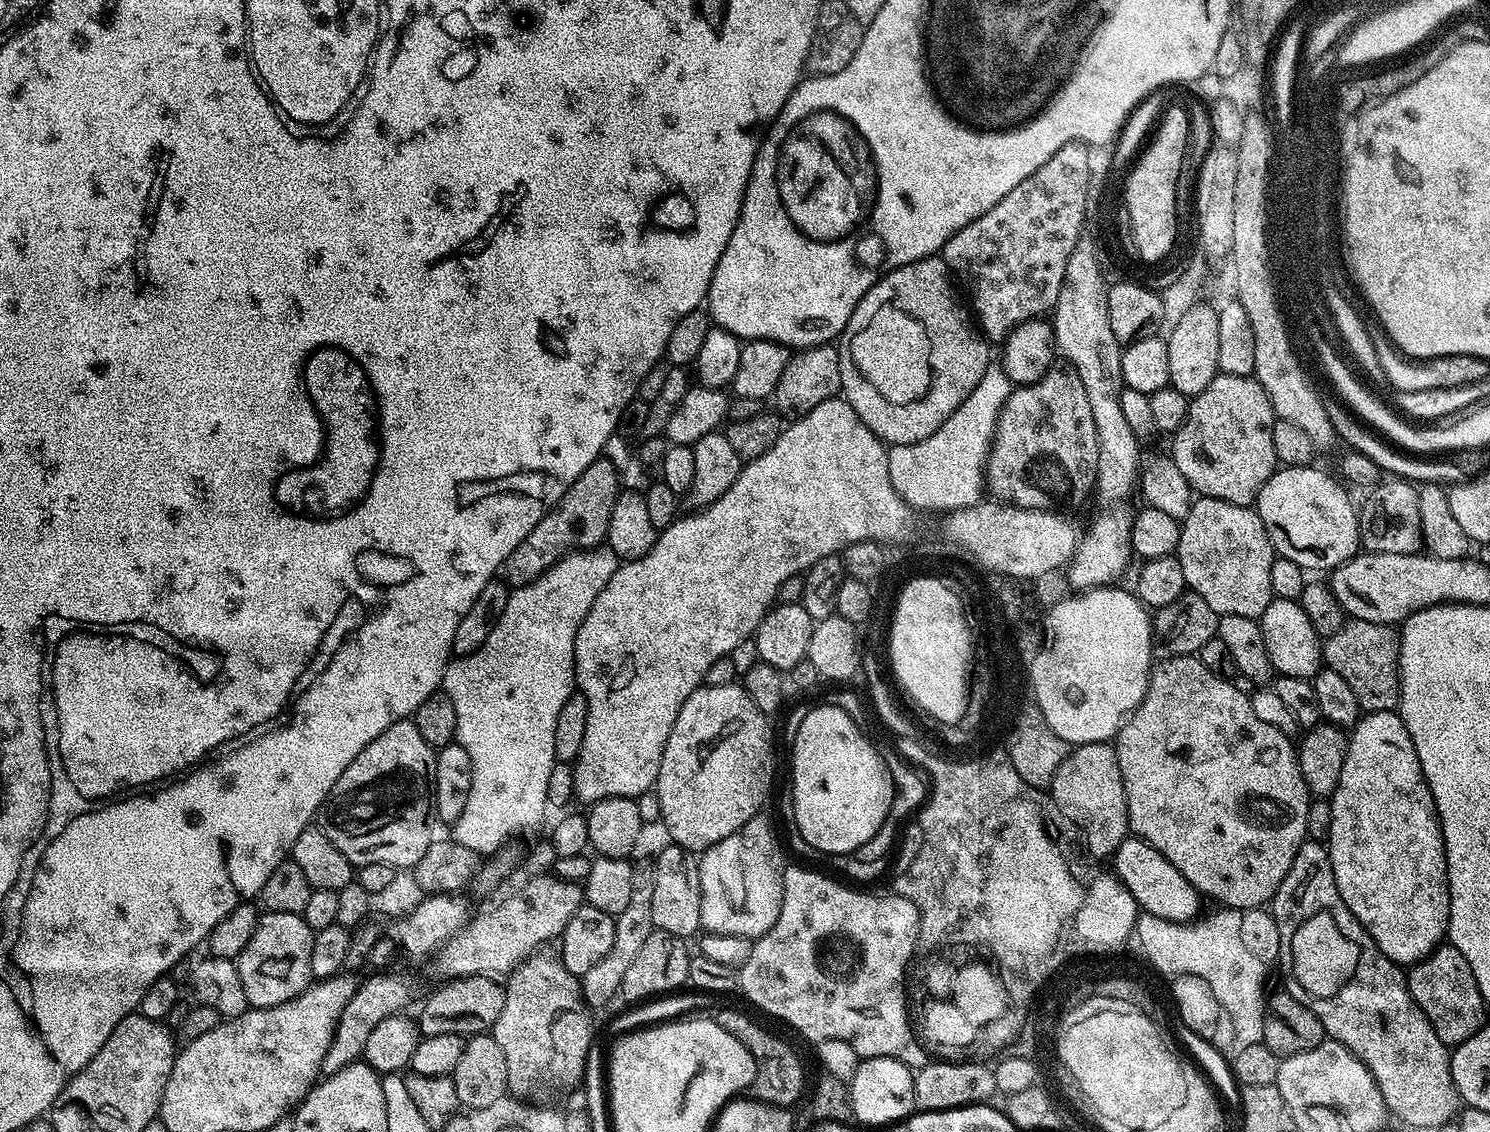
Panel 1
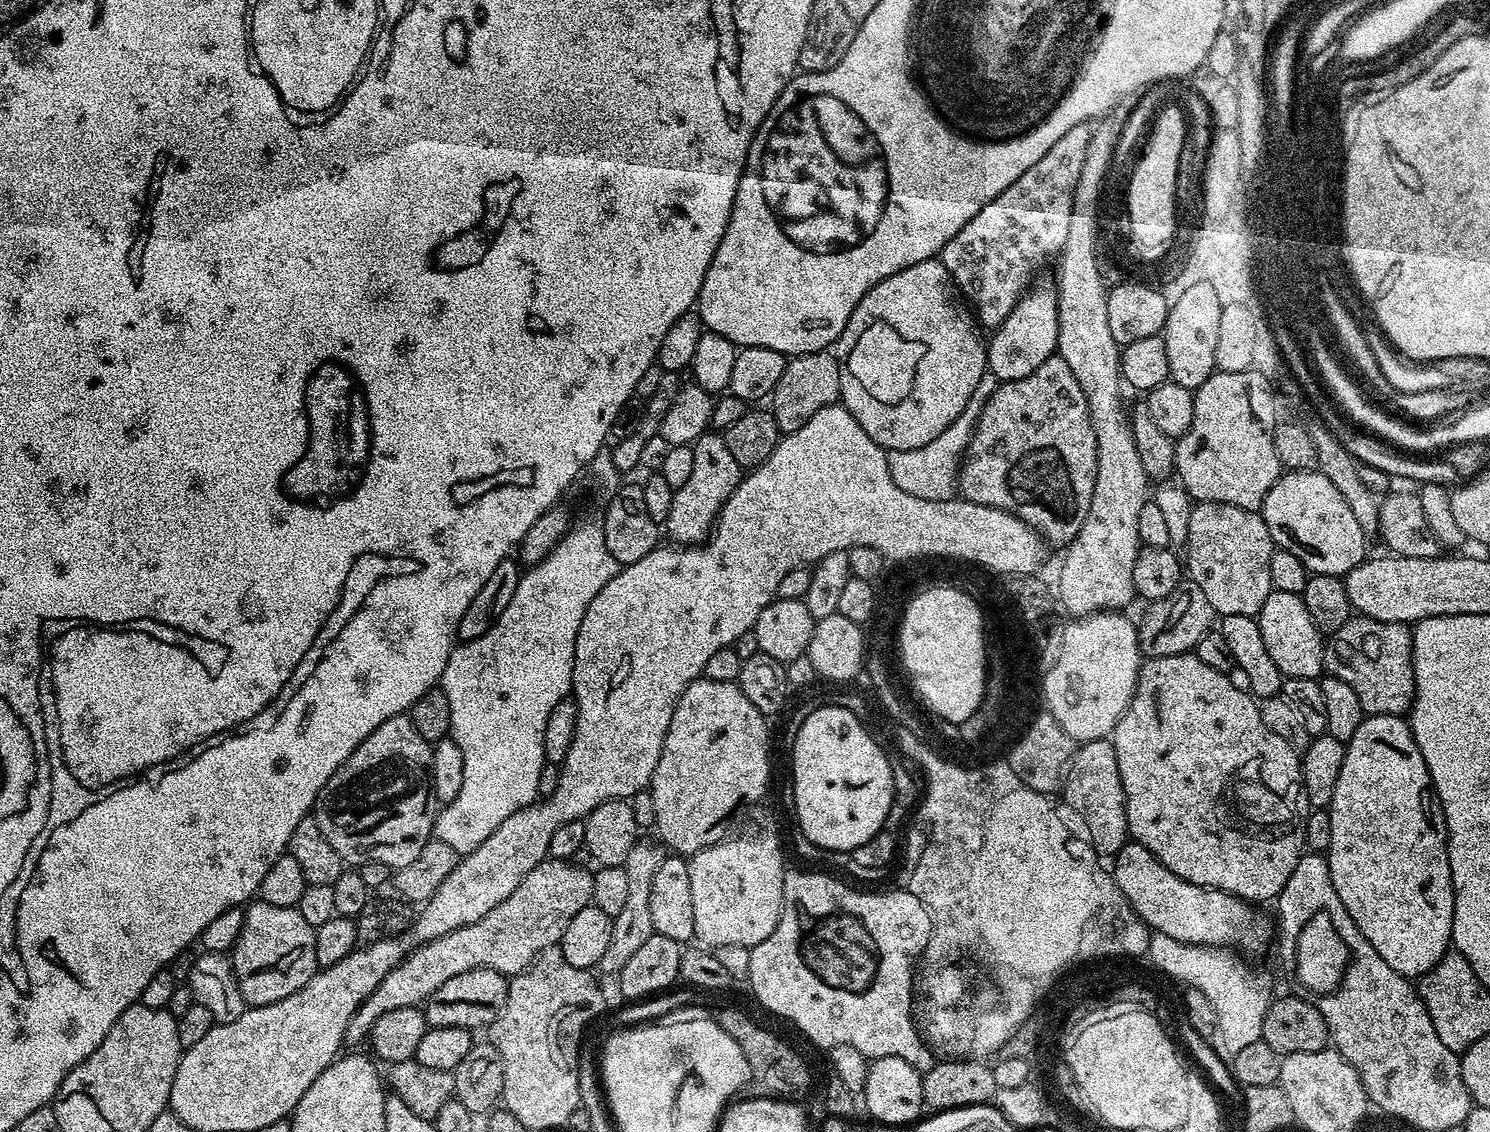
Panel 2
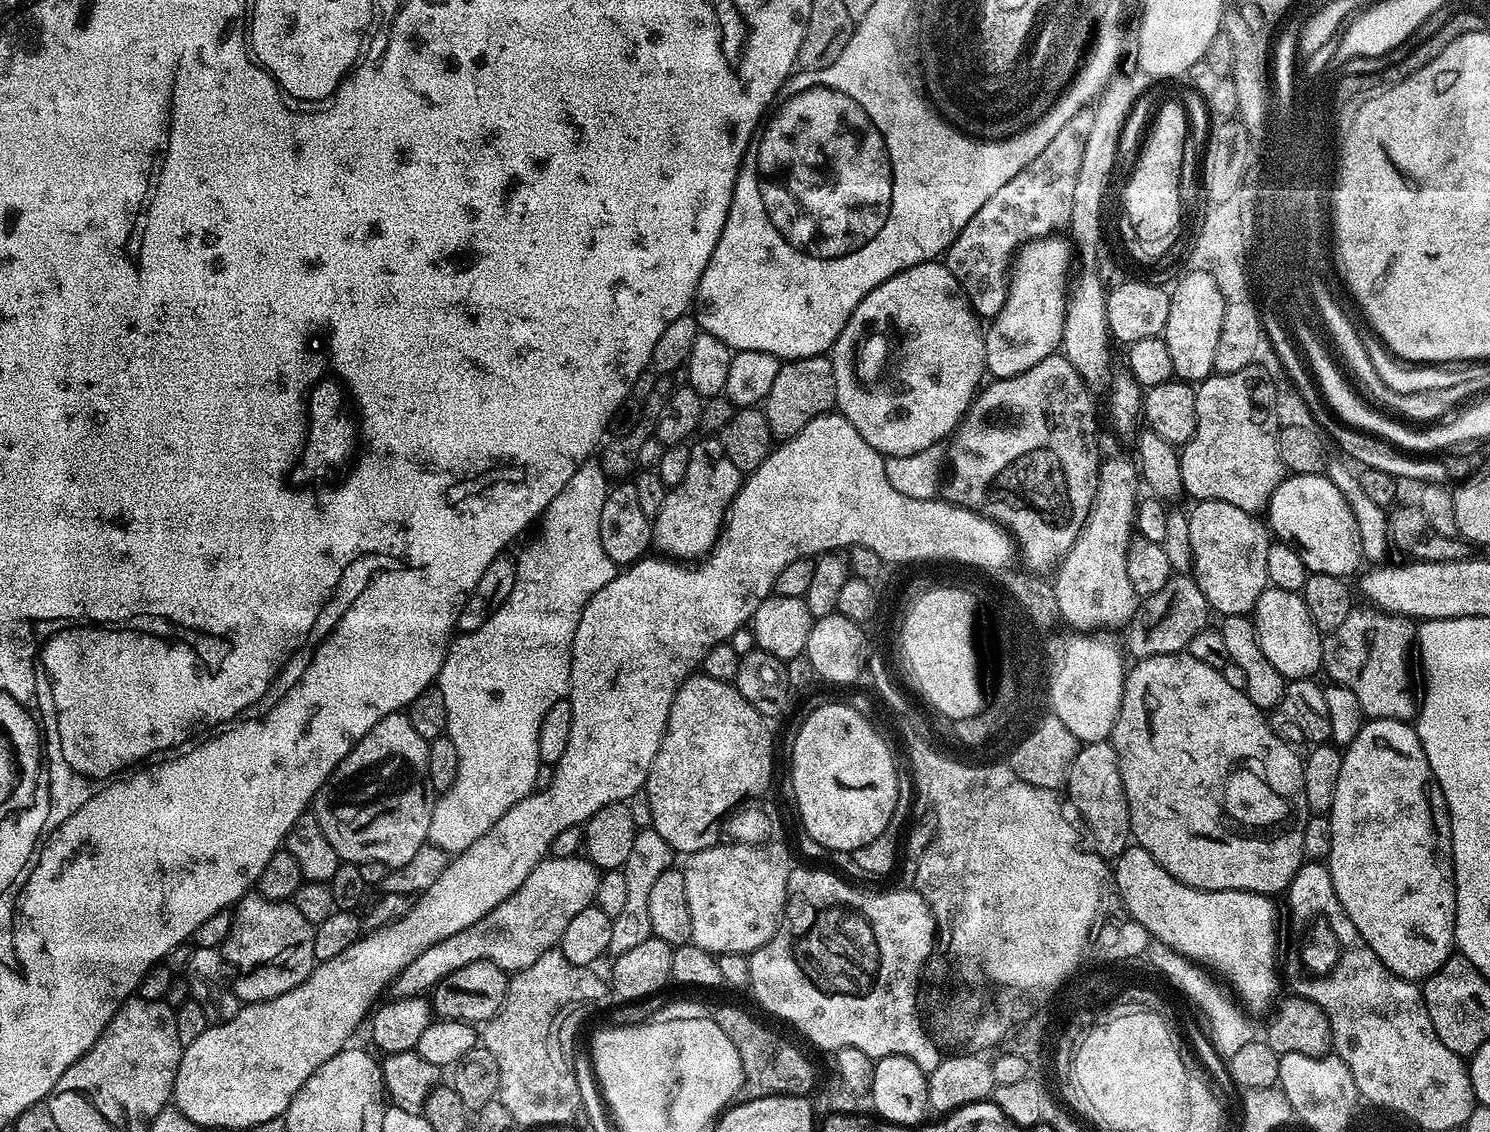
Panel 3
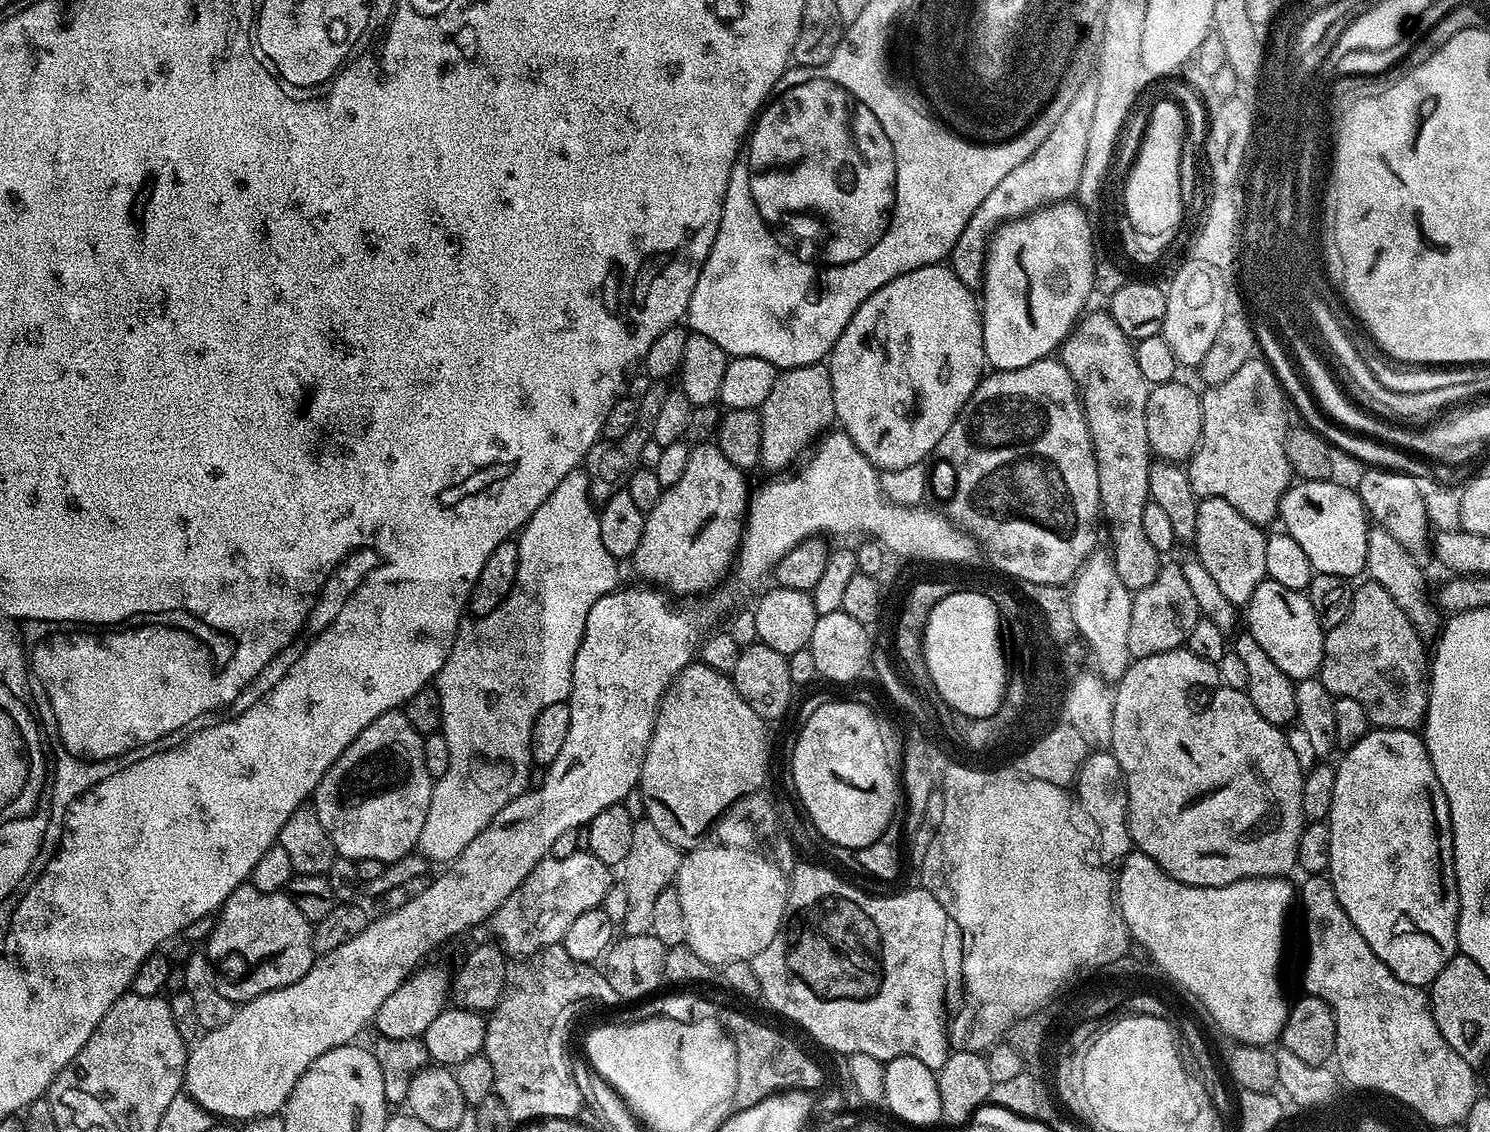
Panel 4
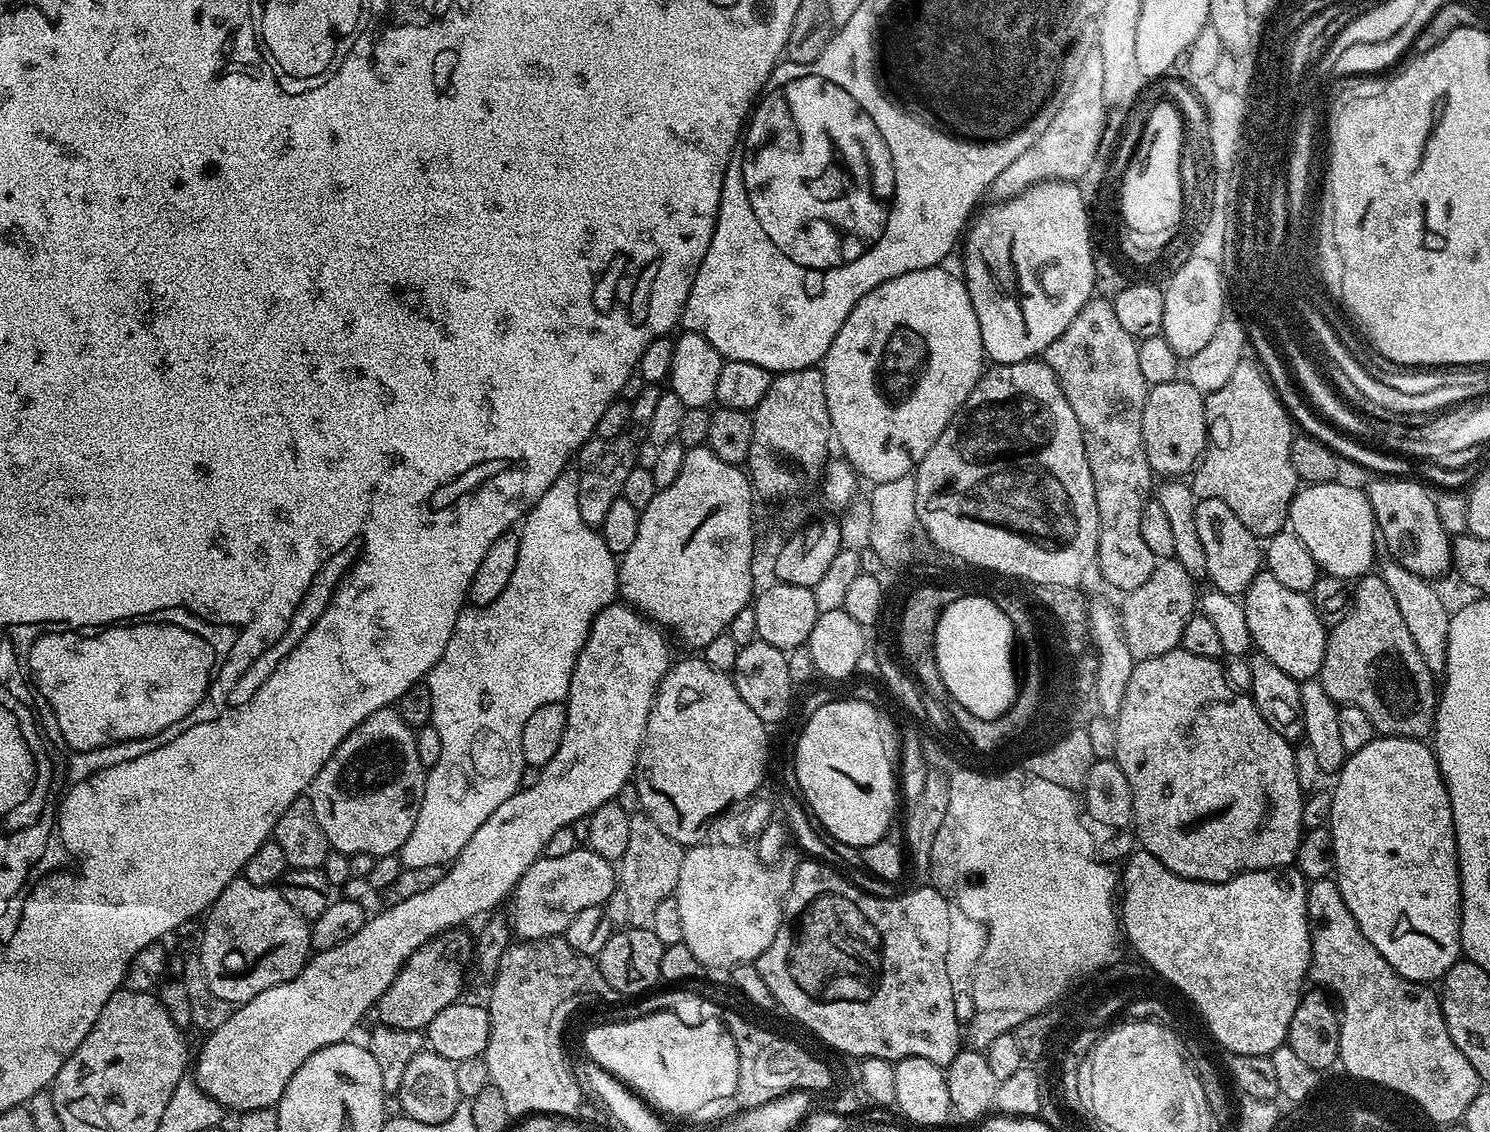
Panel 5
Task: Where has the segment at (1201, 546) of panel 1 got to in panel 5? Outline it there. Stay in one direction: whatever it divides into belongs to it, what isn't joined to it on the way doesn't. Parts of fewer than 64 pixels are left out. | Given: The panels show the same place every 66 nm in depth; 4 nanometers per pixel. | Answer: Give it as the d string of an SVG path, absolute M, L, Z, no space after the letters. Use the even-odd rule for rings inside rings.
M1218 498L1197 503L1196 521L1198 539L1202 541L1202 550L1206 552L1203 571L1212 579L1211 587L1227 596L1243 597L1252 579L1262 570L1261 541L1250 530L1246 530L1246 526L1238 522L1238 514L1234 514L1226 502L1218 502Z

